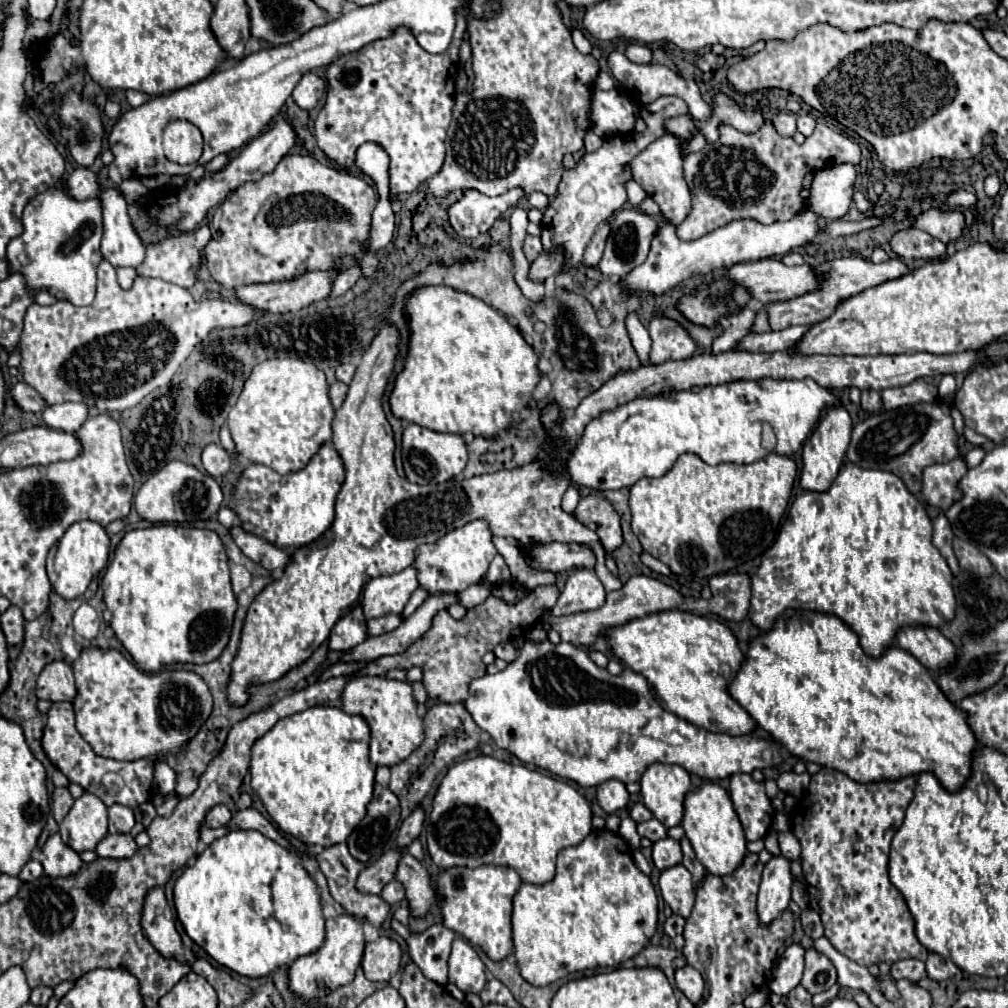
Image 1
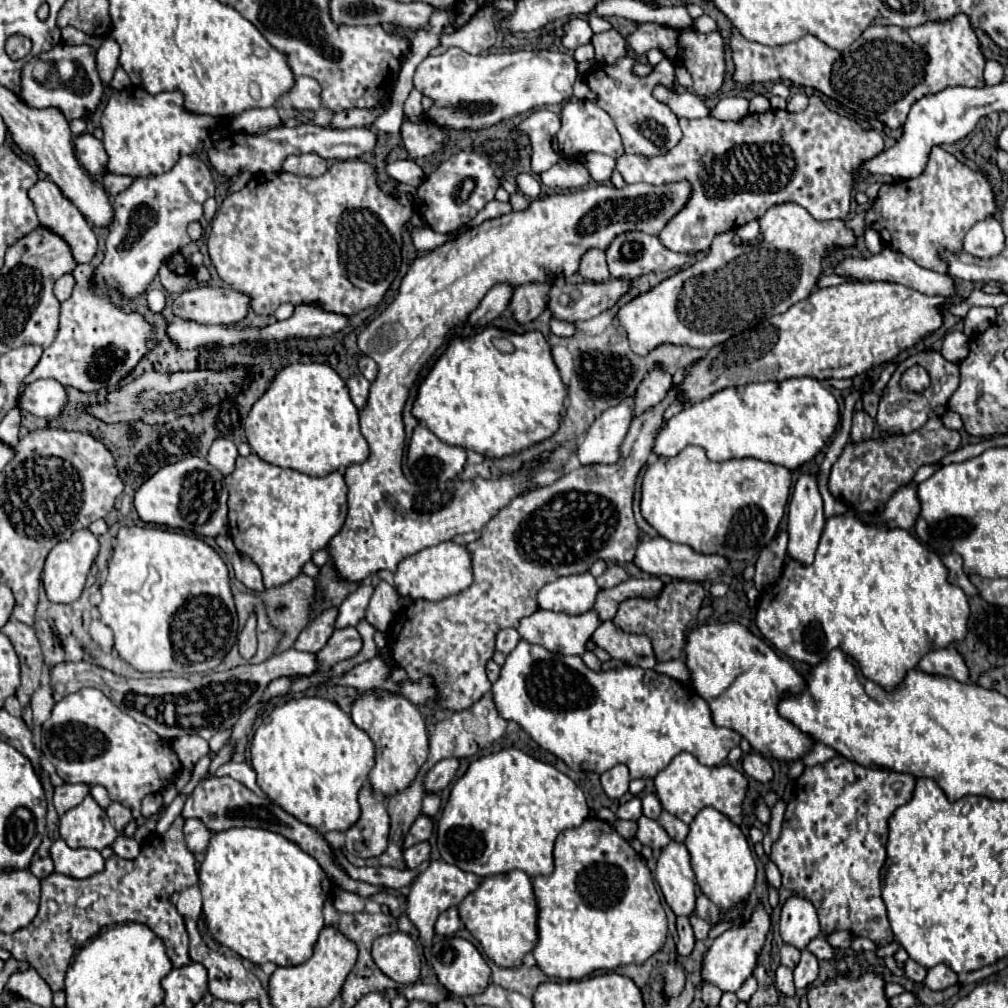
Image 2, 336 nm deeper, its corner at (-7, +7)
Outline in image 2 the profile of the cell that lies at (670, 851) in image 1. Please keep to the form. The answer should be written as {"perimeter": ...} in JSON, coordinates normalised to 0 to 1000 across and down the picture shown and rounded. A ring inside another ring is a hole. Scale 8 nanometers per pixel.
{"perimeter":[[[636,810],[632,813],[632,833],[640,839],[646,839],[648,843],[656,843],[666,835],[666,831],[652,817],[652,813],[646,813],[646,812],[640,812],[640,810]]]}

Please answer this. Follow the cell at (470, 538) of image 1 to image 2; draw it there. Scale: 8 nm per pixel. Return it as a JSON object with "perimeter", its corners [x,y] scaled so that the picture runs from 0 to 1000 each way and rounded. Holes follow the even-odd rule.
{"perimeter":[[[438,538],[434,542],[426,542],[410,552],[404,552],[398,556],[390,569],[390,581],[392,585],[406,595],[426,595],[434,597],[443,591],[449,591],[457,585],[461,585],[469,577],[469,567],[467,567],[467,554],[463,546],[455,540],[449,538]]]}

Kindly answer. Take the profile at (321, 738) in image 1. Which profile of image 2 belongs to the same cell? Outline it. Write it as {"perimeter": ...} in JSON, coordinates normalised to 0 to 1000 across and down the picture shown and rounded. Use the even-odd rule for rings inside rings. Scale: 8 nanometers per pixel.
{"perimeter":[[[299,690],[275,698],[253,722],[247,746],[251,764],[255,766],[257,782],[301,817],[307,817],[322,827],[328,823],[342,825],[354,815],[354,786],[364,776],[364,768],[372,758],[372,740],[368,732],[358,722],[354,722],[348,710],[344,710],[332,696],[314,690]]]}

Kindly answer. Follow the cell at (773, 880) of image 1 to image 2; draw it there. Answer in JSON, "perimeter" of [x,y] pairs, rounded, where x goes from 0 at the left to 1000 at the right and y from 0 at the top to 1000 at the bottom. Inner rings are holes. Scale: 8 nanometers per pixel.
{"perimeter":[[[753,897],[751,903],[747,905],[747,909],[739,915],[739,919],[735,921],[725,921],[721,925],[717,925],[715,929],[711,929],[701,944],[697,946],[695,950],[695,974],[691,976],[691,980],[695,982],[697,976],[707,976],[711,978],[713,982],[721,982],[721,984],[729,984],[745,966],[747,966],[747,960],[749,960],[749,954],[751,954],[751,948],[753,948],[753,942],[759,935],[759,929],[763,925],[763,919],[765,919],[765,913],[763,913],[763,907],[757,903],[757,899]]]}

